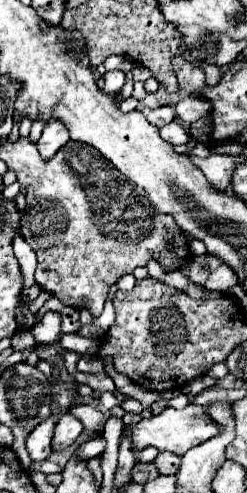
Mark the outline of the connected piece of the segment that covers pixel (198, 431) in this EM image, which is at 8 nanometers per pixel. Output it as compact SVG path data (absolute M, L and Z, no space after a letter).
M192 402L182 410L168 406L158 416L152 416L152 418L142 420L136 426L132 426L132 450L138 452L146 446L156 446L158 450L170 450L176 454L184 454L192 446L198 446L218 434L220 434L220 426L206 414L204 406L198 406Z

